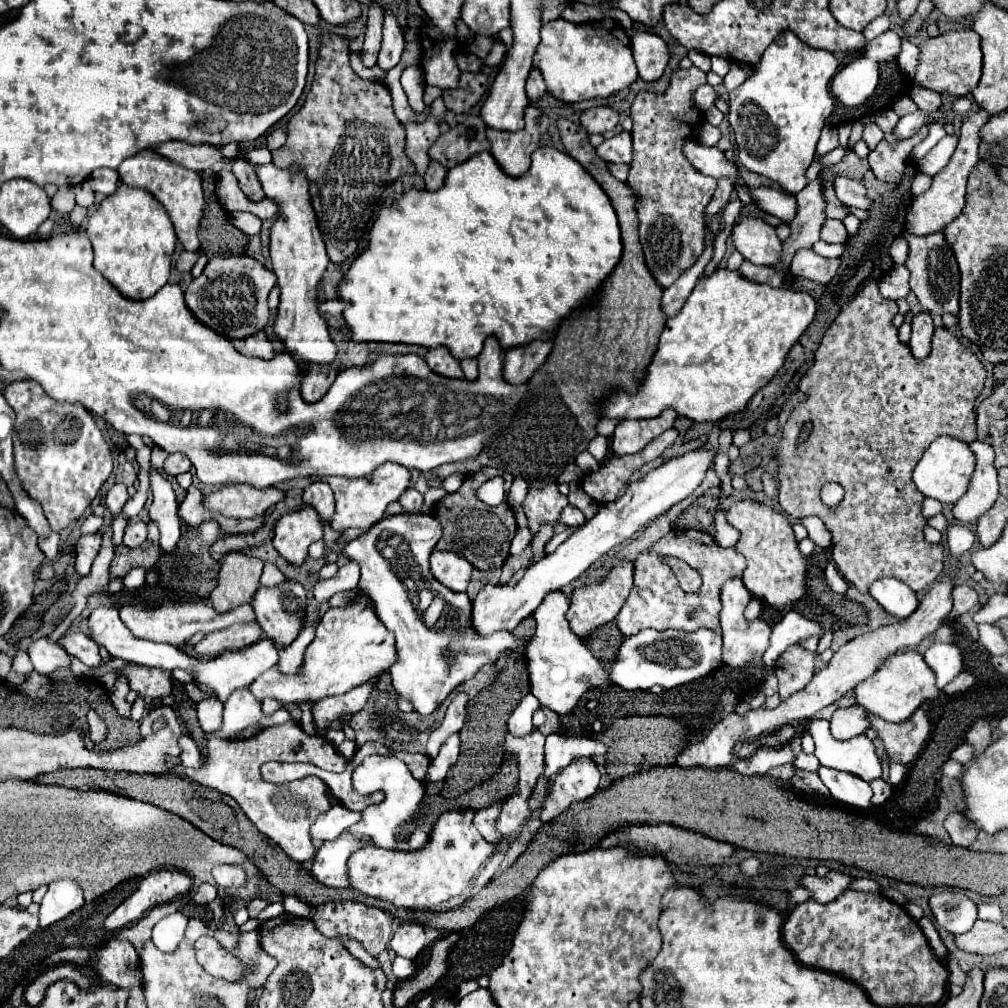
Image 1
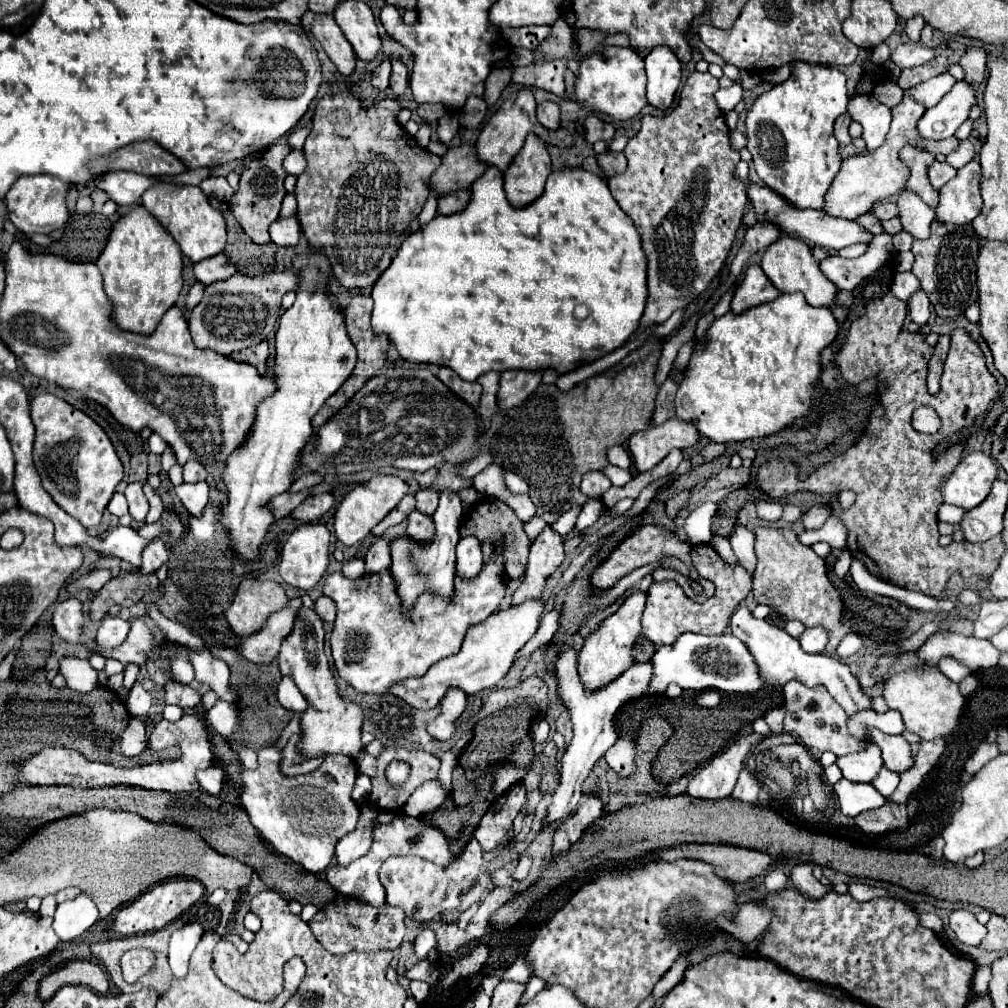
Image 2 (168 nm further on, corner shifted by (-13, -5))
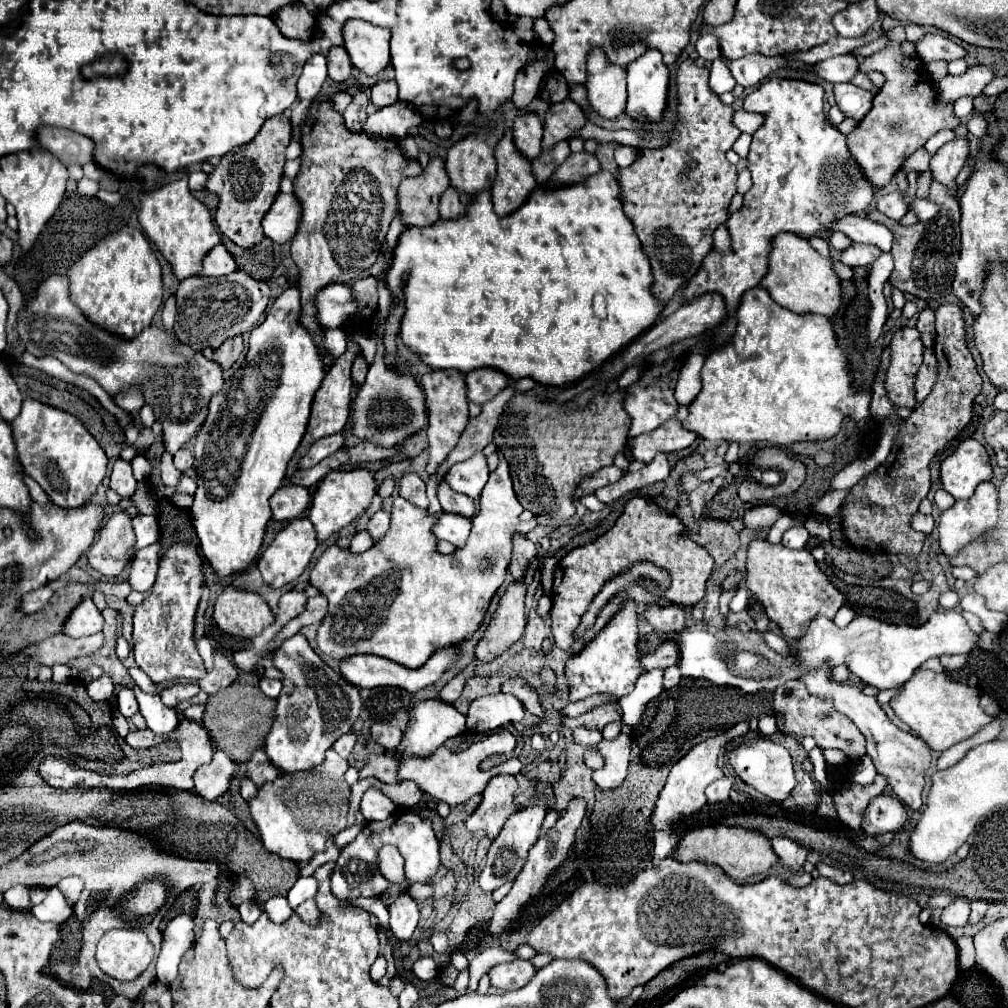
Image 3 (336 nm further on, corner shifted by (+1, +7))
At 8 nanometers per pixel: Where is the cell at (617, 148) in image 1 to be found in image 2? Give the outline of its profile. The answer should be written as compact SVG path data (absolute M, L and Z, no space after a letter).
M605 151L605 153L597 155L597 159L599 159L599 165L601 165L601 169L605 171L607 177L619 175L619 173L623 173L627 169L627 159L625 159L623 151L621 153L617 153L617 151Z

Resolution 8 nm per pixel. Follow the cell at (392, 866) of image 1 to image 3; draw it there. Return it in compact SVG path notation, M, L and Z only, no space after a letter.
M393 845L381 847L381 851L379 851L379 869L385 875L385 879L391 883L389 891L385 891L381 895L381 901L385 905L389 905L397 899L397 895L405 893L405 889L407 889L407 881L405 881L405 873L403 873L403 859L401 859L399 851Z

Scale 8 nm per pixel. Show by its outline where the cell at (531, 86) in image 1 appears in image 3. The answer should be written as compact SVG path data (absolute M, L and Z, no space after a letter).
M519 115L513 125L513 143L517 151L529 161L537 159L541 153L543 125L537 115Z

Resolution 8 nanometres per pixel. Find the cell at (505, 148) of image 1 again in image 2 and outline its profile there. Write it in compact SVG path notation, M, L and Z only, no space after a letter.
M533 133L527 135L519 155L505 169L505 193L511 205L523 207L535 201L543 193L549 173L551 159L545 141Z

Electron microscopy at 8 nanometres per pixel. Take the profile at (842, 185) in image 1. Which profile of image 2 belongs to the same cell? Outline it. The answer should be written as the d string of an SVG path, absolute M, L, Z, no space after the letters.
M877 203L873 207L873 215L877 219L891 219L891 217L897 217L897 205L895 203Z

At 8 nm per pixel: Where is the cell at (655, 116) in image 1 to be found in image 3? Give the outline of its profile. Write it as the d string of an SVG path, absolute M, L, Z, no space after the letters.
M683 61L679 65L679 73L677 73L677 85L679 85L679 121L677 121L677 127L671 131L671 143L661 147L661 149L645 149L639 153L637 161L633 165L629 165L627 169L619 169L619 183L621 183L621 193L625 195L623 197L623 205L625 205L625 213L627 217L633 221L635 229L637 229L637 235L643 243L643 249L651 261L651 269L653 269L653 275L655 275L655 285L653 285L653 293L663 299L663 301L669 301L677 289L681 289L693 275L695 271L693 269L699 269L701 265L701 259L709 253L709 249L713 249L713 231L723 225L729 217L729 203L733 199L733 195L737 193L737 167L731 165L727 159L725 159L725 153L733 147L733 143L737 141L737 137L741 135L741 131L733 125L733 107L731 105L725 105L719 95L713 95L713 91L709 89L709 69L701 69L697 67L693 61Z

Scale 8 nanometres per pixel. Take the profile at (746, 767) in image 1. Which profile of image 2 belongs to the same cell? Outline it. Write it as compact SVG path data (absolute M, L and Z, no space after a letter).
M743 769L739 773L739 779L737 779L737 785L731 793L731 797L735 799L741 799L741 801L749 801L749 803L757 803L757 797L759 797L759 791L763 789L763 783L761 783L761 777L749 769Z

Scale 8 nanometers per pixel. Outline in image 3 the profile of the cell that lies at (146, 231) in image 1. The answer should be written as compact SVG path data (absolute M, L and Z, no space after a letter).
M121 229L107 235L91 247L67 271L71 301L99 329L119 335L121 339L137 337L163 303L161 267L147 237L137 229Z

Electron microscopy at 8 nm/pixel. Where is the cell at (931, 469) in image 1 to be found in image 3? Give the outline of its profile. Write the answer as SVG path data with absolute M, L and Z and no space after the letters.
M963 441L941 463L941 487L955 499L969 499L975 487L983 481L991 481L993 469L987 449L975 441Z

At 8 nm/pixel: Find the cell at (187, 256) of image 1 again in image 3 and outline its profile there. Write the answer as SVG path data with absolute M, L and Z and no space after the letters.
M217 245L213 251L209 251L209 255L203 259L203 271L201 275L211 275L211 277L221 277L221 275L229 275L237 271L237 263L231 257L231 253L227 253L227 249L223 245Z

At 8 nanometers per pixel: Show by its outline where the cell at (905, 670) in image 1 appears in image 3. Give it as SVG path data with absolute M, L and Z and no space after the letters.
M915 671L915 675L901 687L901 693L891 699L893 711L901 717L915 735L925 739L933 751L945 751L951 745L973 737L983 725L995 717L987 715L981 705L981 689L977 685L951 681L945 673Z

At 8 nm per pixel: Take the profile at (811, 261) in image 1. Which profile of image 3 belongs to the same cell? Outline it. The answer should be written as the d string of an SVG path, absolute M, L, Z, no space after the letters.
M853 243L847 251L841 253L841 263L849 265L849 267L863 267L863 265L871 265L879 255L881 255L881 251L877 251L877 247L873 247L873 245Z

